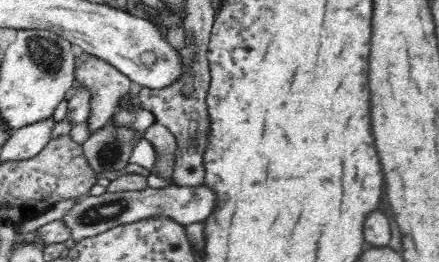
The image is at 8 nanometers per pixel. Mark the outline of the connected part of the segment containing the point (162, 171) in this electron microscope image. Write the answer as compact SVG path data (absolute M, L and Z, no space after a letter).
M154 122L154 125L146 130L145 139L152 145L155 155L157 155L152 174L160 177L164 183L173 183L177 149L174 135L160 122Z

